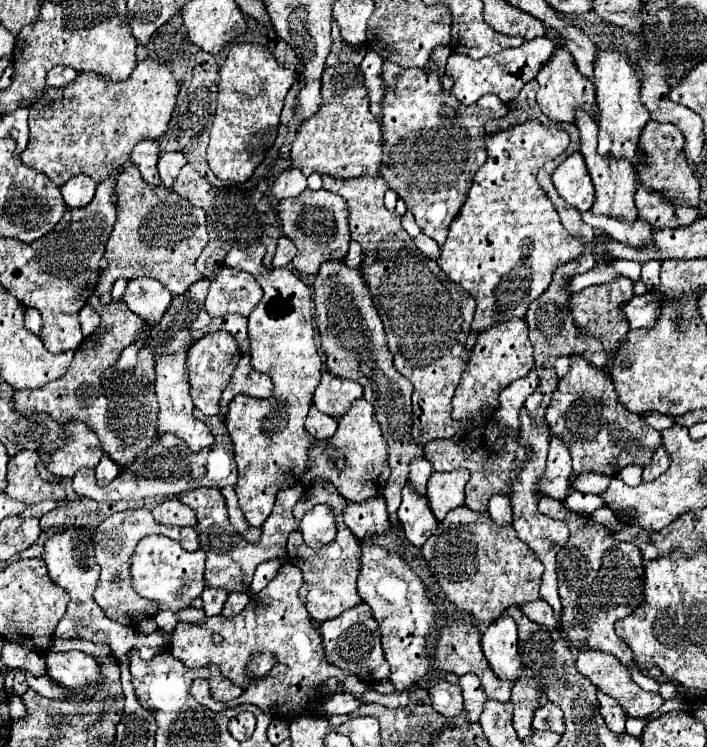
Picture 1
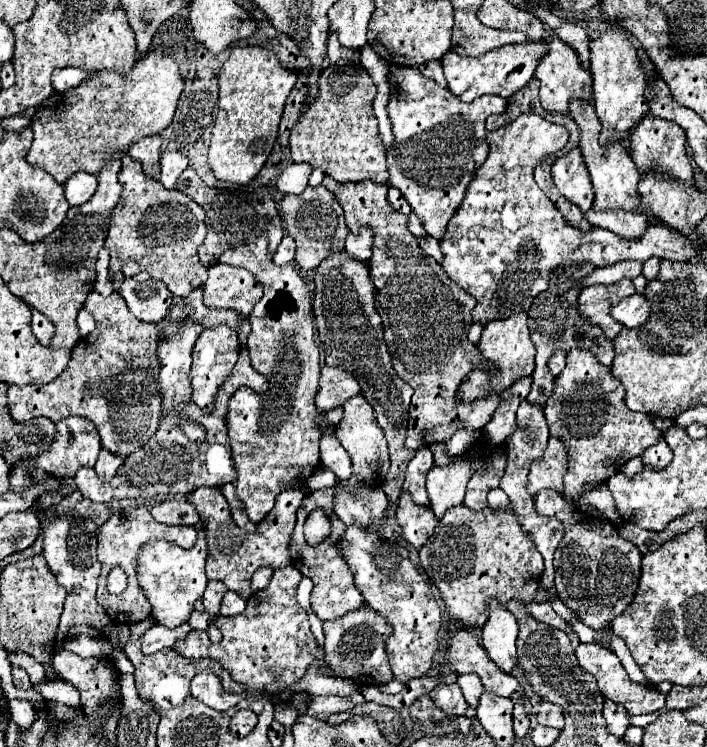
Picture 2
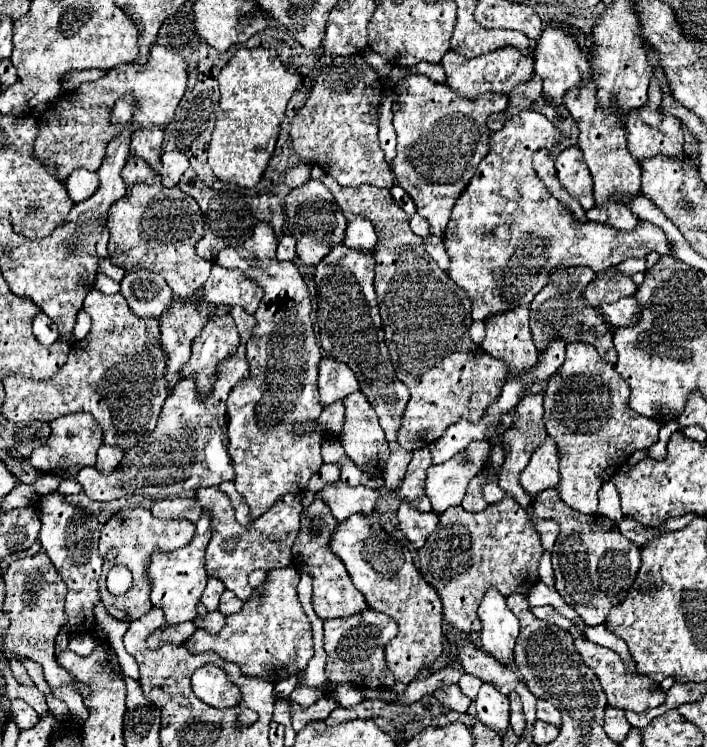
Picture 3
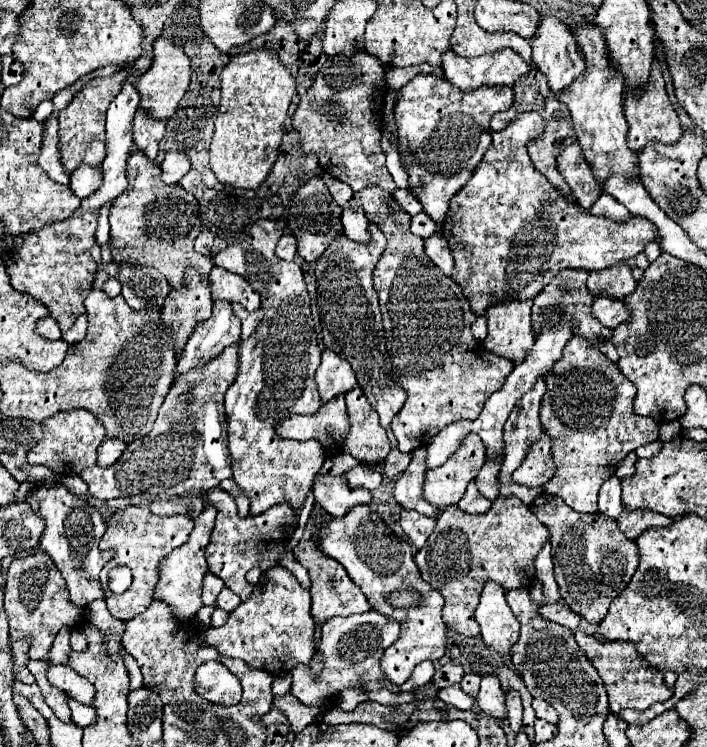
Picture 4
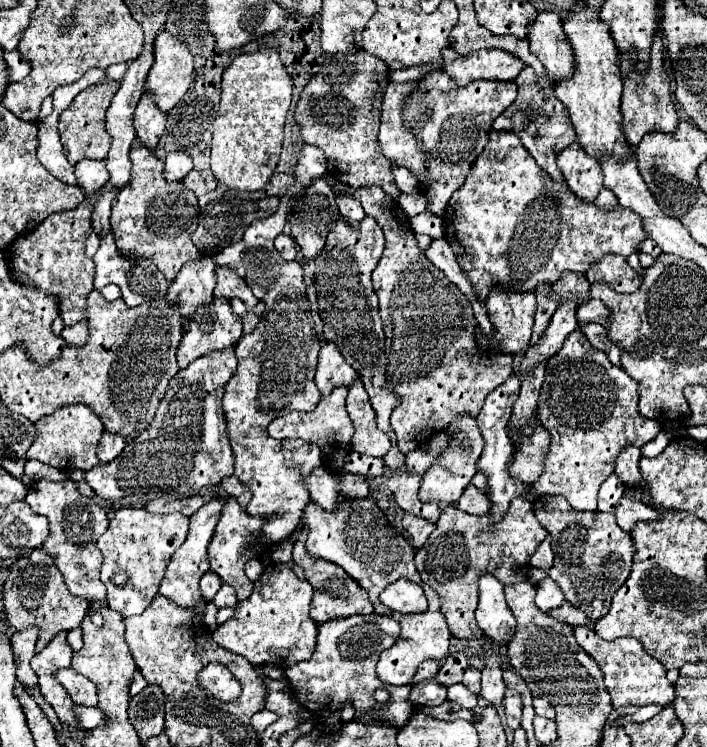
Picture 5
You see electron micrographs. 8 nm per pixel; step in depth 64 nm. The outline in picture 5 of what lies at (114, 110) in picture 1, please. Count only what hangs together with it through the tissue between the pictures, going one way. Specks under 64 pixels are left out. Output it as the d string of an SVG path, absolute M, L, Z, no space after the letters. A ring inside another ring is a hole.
M160 32L153 44L155 60L146 76L146 92L156 96L158 108L168 114L176 102L186 94L192 72L194 72L194 58L188 46L168 32ZM106 80L104 84L94 84L94 88L86 88L82 90L74 102L70 104L70 108L60 116L60 140L64 146L64 154L68 158L68 162L74 166L78 164L78 160L82 158L90 158L90 160L104 160L111 146L111 138L106 132L104 126L104 114L108 110L108 104L111 103L114 92L118 90L118 82L116 80Z

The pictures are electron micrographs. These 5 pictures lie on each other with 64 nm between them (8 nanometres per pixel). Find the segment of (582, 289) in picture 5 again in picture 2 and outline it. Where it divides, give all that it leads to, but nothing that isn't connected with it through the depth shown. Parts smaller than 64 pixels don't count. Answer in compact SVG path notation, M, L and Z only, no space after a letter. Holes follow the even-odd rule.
M572 264L572 266L556 268L556 272L552 272L552 276L550 276L548 290L544 290L540 296L536 296L536 300L532 302L532 306L528 310L530 338L536 346L536 370L532 374L534 384L526 398L530 404L544 406L552 392L554 376L548 372L548 360L550 360L552 352L556 352L556 350L568 352L572 348L582 348L582 350L590 350L596 356L596 360L604 366L610 366L614 360L614 346L610 344L610 340L606 340L600 334L602 332L600 328L590 326L578 314L576 302L578 302L578 294L580 294L580 278L588 276L592 270L594 270L594 264Z

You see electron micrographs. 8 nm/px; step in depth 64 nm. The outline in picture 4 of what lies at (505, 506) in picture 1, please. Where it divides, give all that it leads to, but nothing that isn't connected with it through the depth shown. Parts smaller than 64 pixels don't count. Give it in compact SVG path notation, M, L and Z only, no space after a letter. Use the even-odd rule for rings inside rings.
M494 458L494 460L488 460L484 464L484 468L480 470L480 474L476 476L476 486L478 490L488 498L488 500L496 500L498 498L498 488L496 488L496 476L498 476L498 470L500 470L500 458Z

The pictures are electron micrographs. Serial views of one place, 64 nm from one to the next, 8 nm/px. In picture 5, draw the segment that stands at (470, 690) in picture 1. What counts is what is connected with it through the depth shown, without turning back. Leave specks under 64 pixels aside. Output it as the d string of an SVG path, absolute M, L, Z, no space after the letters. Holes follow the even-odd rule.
M468 668L466 674L464 674L462 684L464 684L472 694L478 696L478 694L480 694L480 670L472 670L472 668Z

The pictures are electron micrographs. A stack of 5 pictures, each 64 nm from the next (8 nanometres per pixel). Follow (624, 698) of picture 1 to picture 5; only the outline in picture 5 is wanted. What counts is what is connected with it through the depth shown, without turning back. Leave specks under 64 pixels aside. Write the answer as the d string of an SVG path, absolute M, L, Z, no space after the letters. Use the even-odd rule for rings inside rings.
M576 626L574 636L576 642L586 650L586 654L592 656L592 660L596 660L596 664L600 666L600 672L604 676L604 686L612 698L612 708L630 706L630 704L666 706L674 700L674 686L666 680L666 668L660 662L656 662L652 656L648 656L636 638L620 638L616 642L606 642L588 626Z

